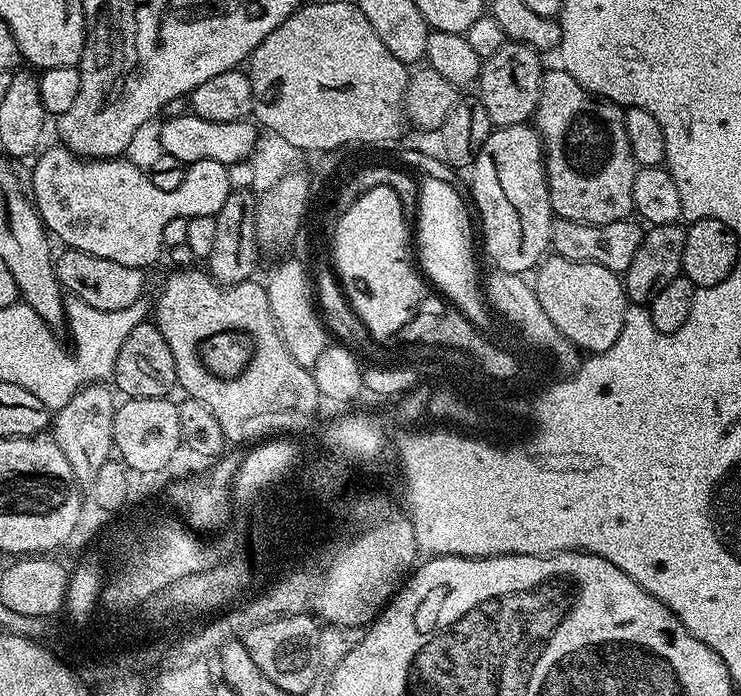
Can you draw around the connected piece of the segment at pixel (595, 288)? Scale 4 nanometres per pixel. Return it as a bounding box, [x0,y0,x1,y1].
[534,254,630,354]

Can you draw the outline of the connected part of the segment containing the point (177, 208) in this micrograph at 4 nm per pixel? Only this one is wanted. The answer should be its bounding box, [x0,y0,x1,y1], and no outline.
[30,147,233,269]

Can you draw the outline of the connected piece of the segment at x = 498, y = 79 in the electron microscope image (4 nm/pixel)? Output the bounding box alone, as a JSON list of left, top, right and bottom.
[478,42,545,128]

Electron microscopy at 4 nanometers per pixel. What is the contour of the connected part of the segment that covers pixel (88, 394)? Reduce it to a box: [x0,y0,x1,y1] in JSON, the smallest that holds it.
[51,382,118,486]

